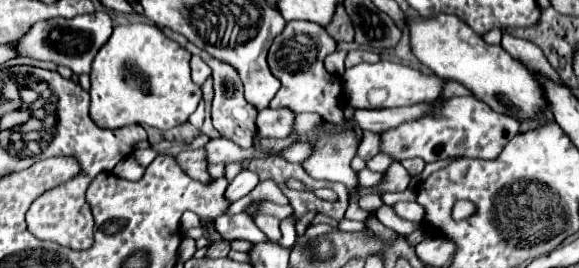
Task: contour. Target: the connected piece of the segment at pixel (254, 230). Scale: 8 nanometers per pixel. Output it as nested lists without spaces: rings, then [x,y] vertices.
[[[238,213],[238,215],[232,215],[232,217],[230,215],[220,215],[216,219],[216,227],[218,227],[218,231],[224,233],[220,237],[228,239],[228,241],[232,241],[232,239],[246,239],[246,241],[250,241],[254,245],[268,241],[268,237],[244,213]]]

